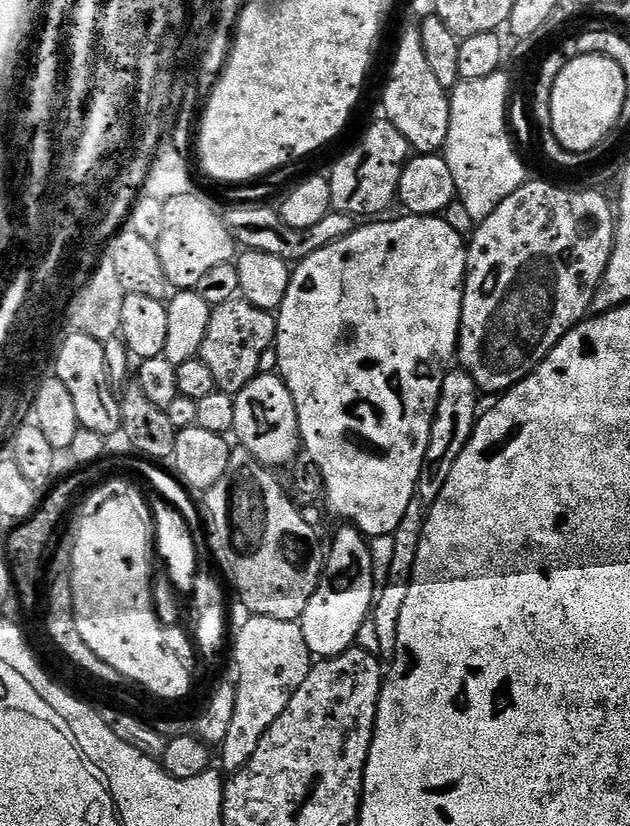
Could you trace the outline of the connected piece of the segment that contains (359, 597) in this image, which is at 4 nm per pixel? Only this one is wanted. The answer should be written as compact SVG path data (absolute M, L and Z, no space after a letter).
M340 528L342 529L337 532L332 542L332 549L327 549L324 575L320 578L318 590L314 590L314 598L310 598L310 603L298 621L302 638L306 638L306 646L316 658L341 656L357 643L356 635L369 619L373 611L374 597L378 592L372 573L372 550L369 541L357 528Z

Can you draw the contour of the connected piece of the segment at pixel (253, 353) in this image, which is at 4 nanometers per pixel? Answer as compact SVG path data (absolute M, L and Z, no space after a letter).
M237 298L213 307L199 359L210 366L219 391L235 394L241 392L254 377L261 375L262 354L266 354L266 350L275 343L276 316L254 306L249 300Z

